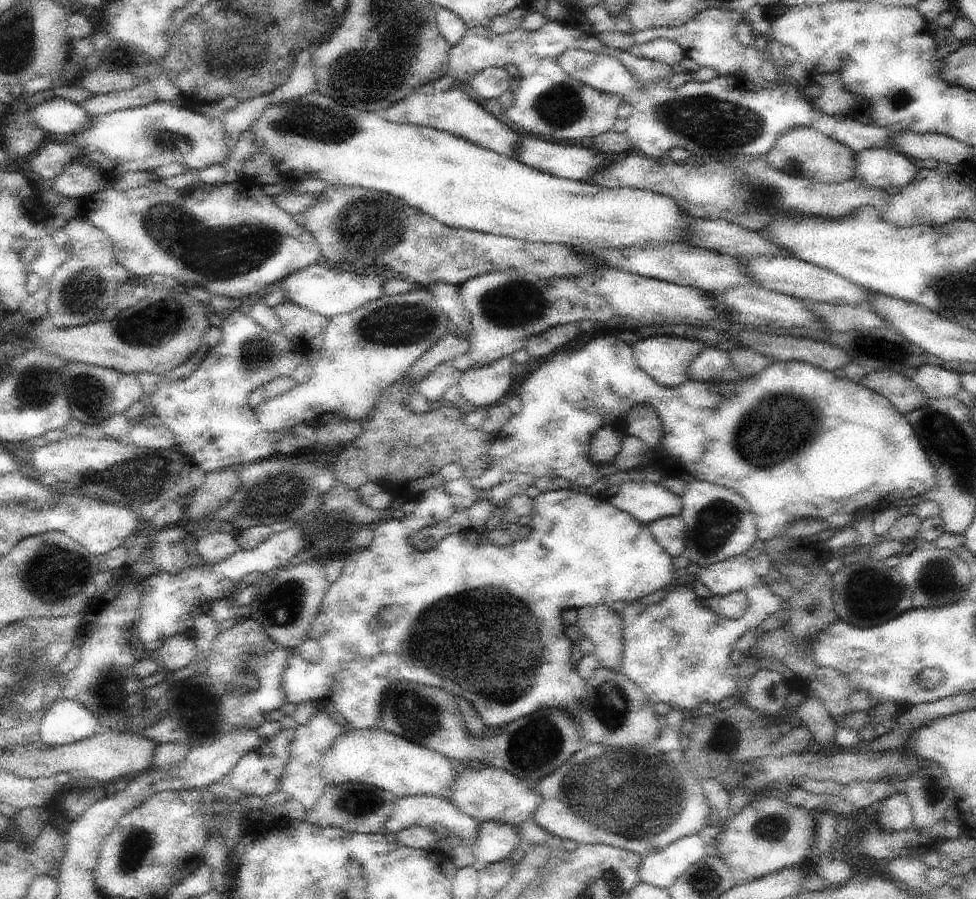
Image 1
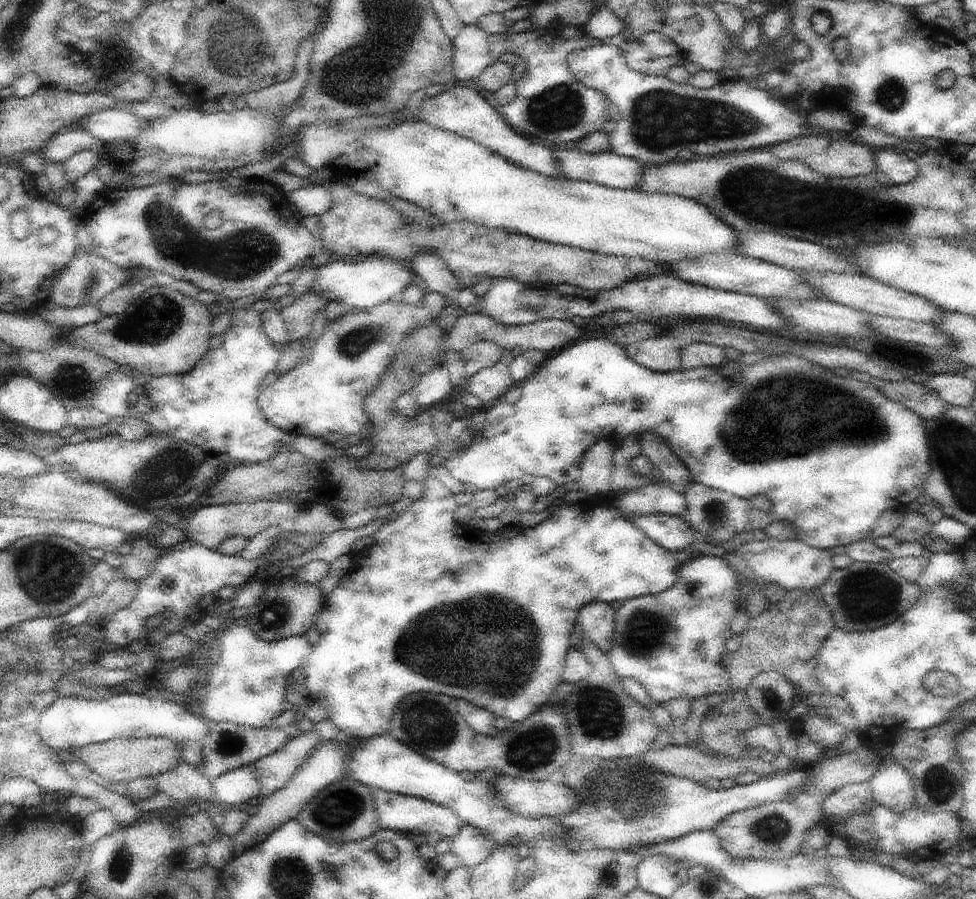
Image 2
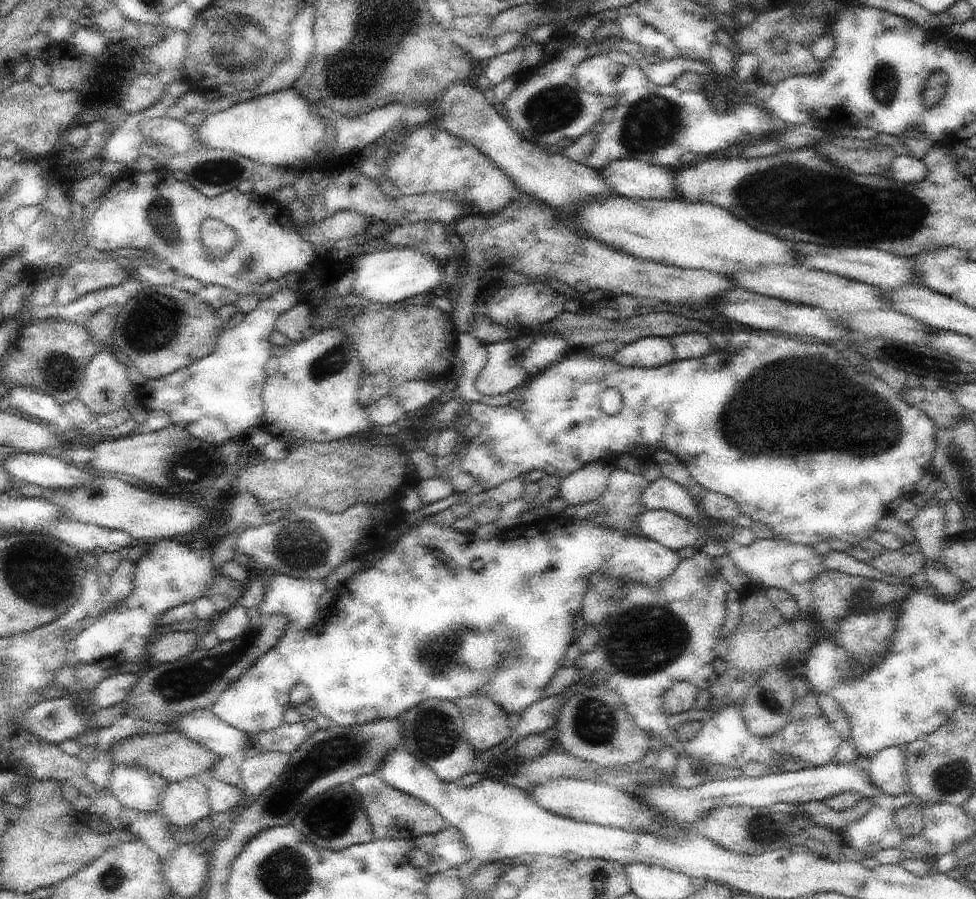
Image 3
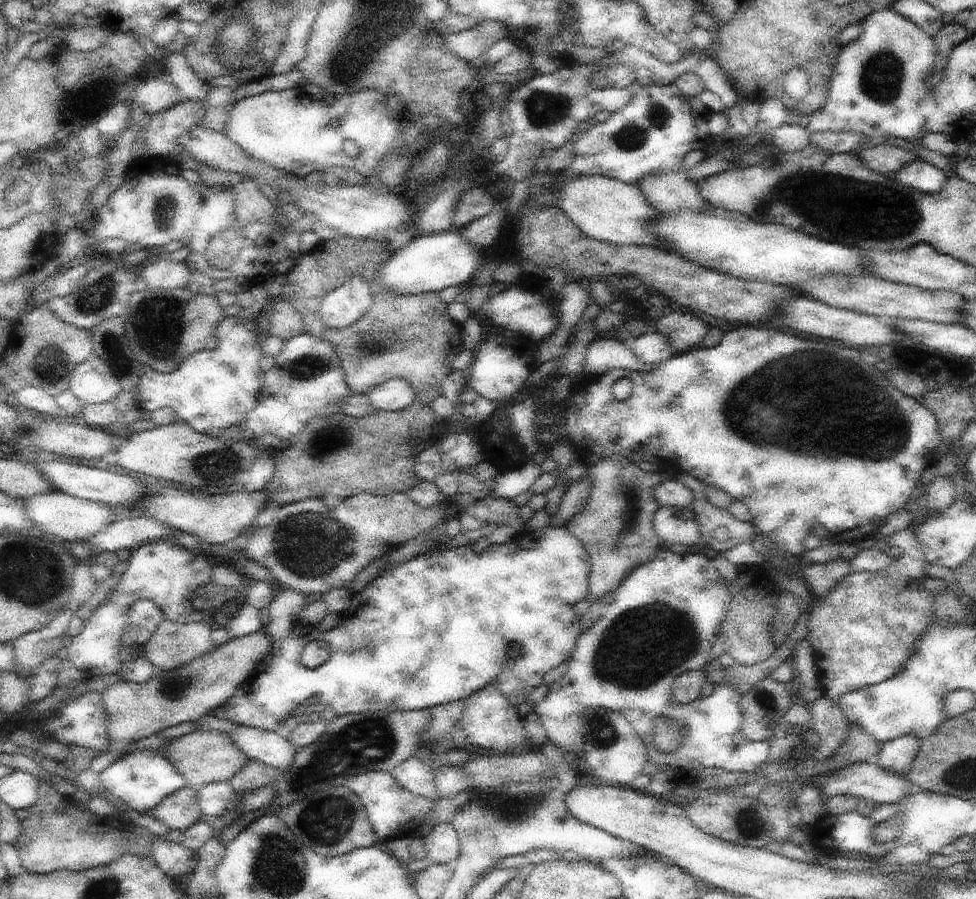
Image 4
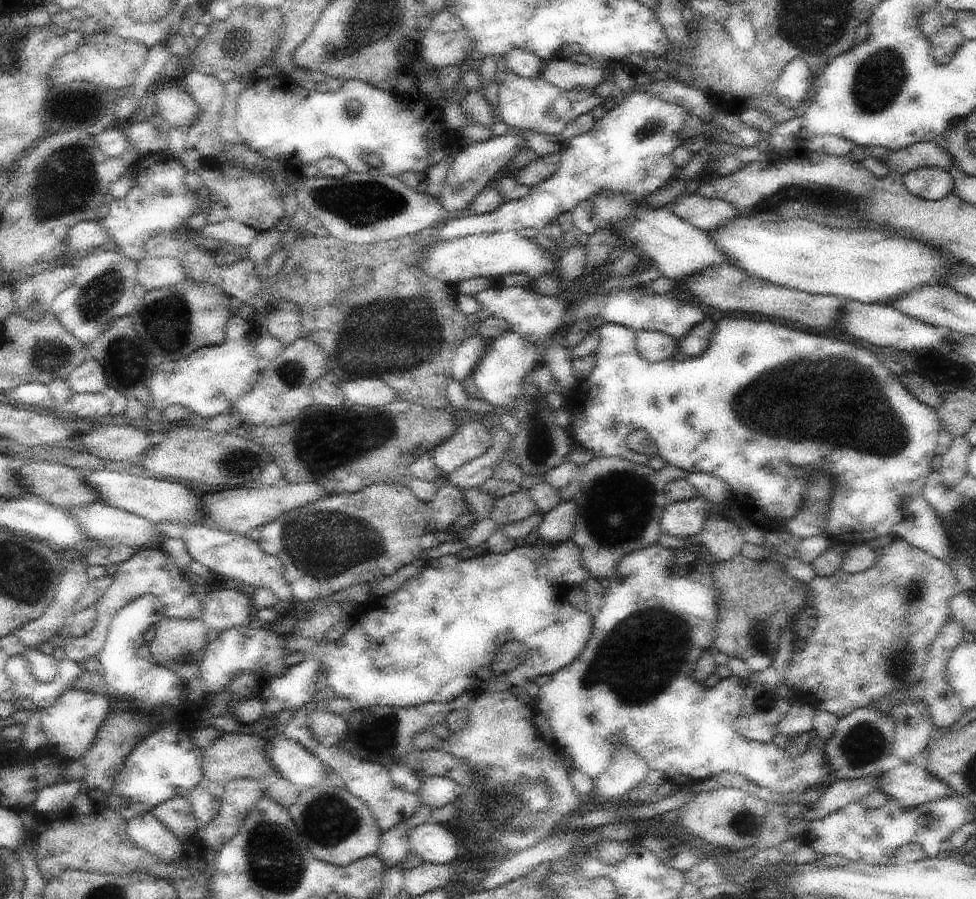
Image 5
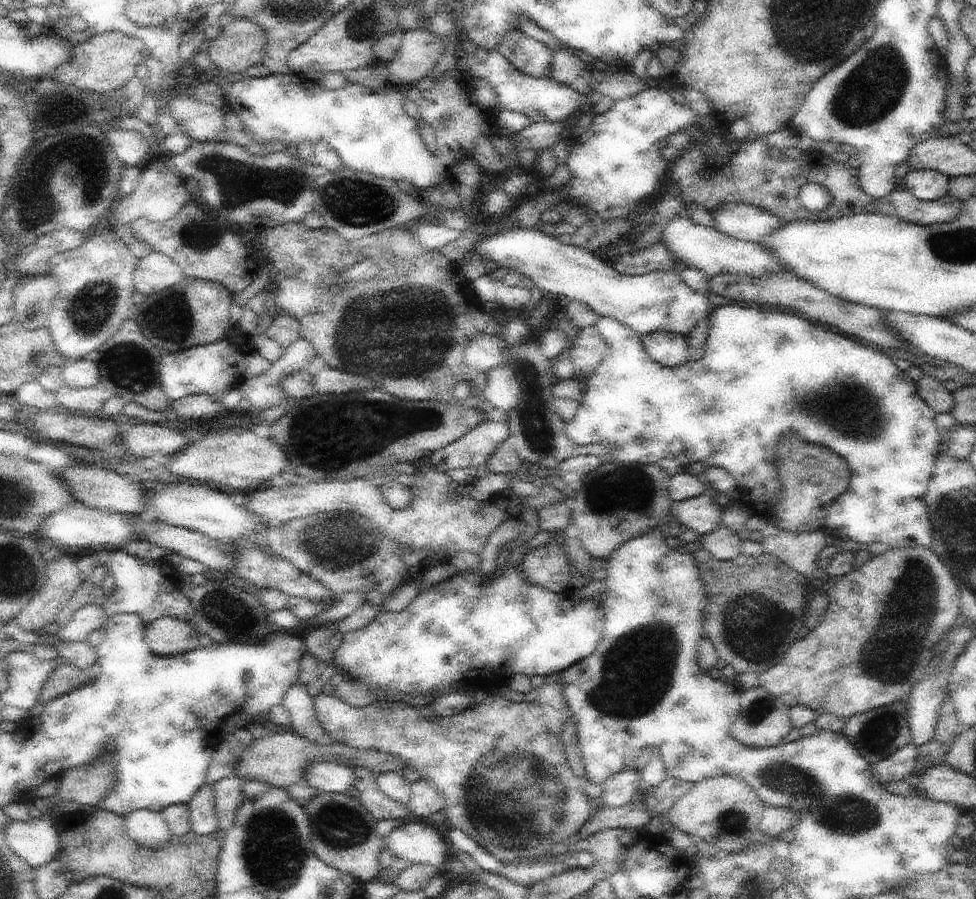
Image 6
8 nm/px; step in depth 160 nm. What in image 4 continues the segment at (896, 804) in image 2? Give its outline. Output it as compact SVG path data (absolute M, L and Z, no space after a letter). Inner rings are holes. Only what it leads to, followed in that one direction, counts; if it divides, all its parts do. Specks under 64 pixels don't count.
M912 735L896 737L881 746L876 762L887 771L905 776L918 754L919 744L917 737Z

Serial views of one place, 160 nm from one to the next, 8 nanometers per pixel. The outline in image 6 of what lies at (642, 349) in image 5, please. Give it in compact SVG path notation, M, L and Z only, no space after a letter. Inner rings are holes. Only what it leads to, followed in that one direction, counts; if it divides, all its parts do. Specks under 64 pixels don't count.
M656 331L641 337L648 356L663 367L674 368L689 361L687 337L668 331Z

